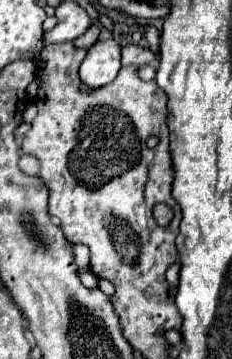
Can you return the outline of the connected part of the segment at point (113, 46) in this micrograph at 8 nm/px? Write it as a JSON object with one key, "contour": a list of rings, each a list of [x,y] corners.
{"contour":[[[109,38],[95,42],[87,50],[79,74],[87,86],[101,88],[117,78],[119,68],[121,68],[121,46],[113,38]]]}

